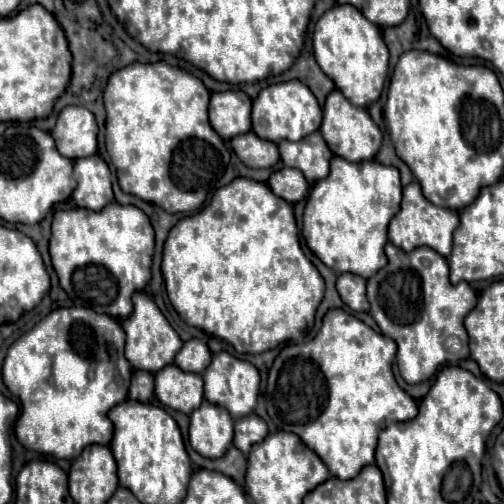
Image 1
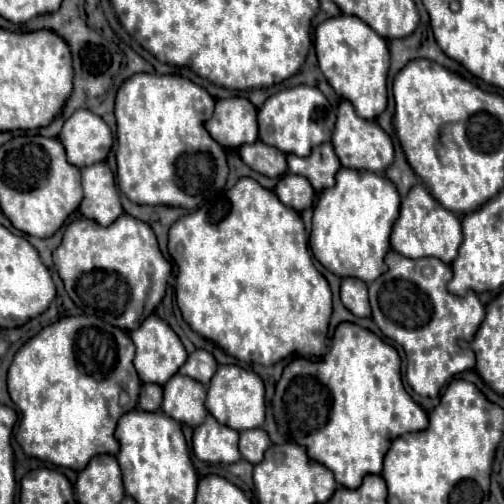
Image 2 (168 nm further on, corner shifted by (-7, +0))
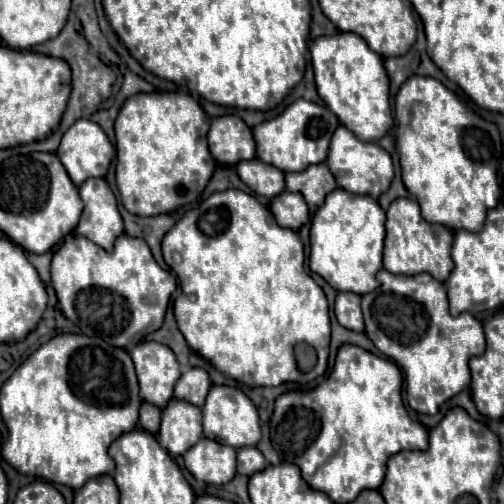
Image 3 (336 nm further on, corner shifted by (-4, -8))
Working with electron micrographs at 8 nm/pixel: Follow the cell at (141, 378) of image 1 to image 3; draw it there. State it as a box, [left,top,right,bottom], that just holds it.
[140,402,160,434]

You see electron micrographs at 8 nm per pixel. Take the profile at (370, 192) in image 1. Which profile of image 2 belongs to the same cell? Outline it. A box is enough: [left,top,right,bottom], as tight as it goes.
[309,168,399,284]

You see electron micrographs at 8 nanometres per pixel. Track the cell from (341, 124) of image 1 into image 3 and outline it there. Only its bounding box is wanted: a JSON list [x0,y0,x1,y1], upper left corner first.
[326,126,394,200]

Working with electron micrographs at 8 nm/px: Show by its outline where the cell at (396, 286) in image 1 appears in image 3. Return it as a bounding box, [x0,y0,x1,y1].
[362,270,484,414]

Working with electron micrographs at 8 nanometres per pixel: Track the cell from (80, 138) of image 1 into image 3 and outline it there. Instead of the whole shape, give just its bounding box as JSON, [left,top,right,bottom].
[56,118,114,186]

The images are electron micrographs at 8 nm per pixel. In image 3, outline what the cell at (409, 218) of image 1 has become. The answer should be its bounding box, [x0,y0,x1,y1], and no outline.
[384,198,452,282]

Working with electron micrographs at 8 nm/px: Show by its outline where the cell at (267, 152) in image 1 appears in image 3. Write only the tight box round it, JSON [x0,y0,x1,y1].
[236,158,286,198]

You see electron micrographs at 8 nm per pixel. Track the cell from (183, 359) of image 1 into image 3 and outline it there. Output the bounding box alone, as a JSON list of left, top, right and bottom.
[174,368,212,408]

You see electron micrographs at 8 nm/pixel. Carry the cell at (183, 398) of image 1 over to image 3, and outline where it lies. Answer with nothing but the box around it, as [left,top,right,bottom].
[158,398,200,458]

